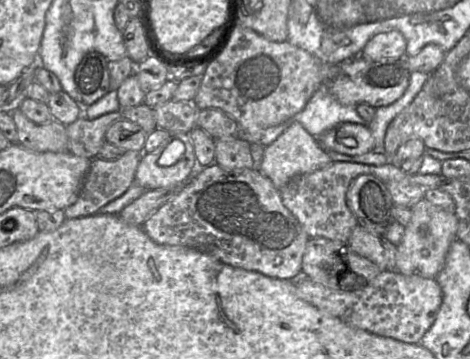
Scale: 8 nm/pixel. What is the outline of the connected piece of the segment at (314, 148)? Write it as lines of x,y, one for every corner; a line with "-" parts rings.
293,122
275,142
265,147
263,158
256,168
280,191
292,178
312,173
331,162
318,139
309,134
300,123

